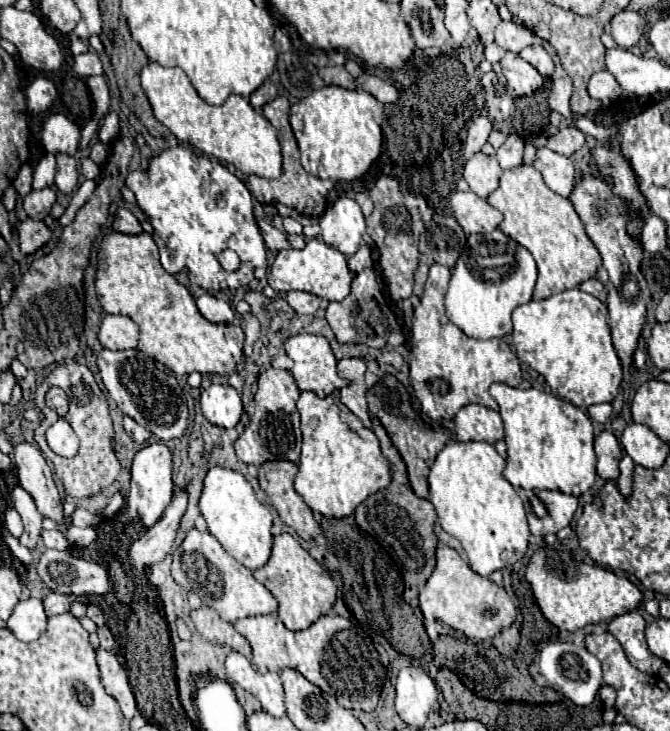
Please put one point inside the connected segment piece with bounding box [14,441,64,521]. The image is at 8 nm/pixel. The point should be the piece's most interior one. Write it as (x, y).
(34, 475)

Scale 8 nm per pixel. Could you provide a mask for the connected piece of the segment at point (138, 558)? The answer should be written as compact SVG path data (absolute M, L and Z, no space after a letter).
M176 487L172 503L168 505L164 517L152 529L148 529L138 541L132 543L130 563L134 571L140 573L146 567L162 561L170 553L178 533L180 519L186 511L186 503L188 503L188 491L182 487Z

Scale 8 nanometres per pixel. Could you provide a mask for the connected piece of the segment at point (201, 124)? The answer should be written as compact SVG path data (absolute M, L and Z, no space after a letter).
M148 63L140 79L156 119L166 125L178 141L186 141L196 151L218 157L222 163L234 165L246 175L264 179L278 179L282 175L282 153L276 129L264 115L256 113L244 97L230 95L224 105L212 107L198 97L182 69L162 67L158 63Z

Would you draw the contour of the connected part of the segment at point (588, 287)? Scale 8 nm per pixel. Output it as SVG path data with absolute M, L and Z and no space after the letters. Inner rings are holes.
M588 279L588 281L584 281L584 283L580 285L580 289L586 291L586 293L590 293L590 295L594 295L594 297L598 297L600 301L606 301L608 289L606 289L598 279Z

